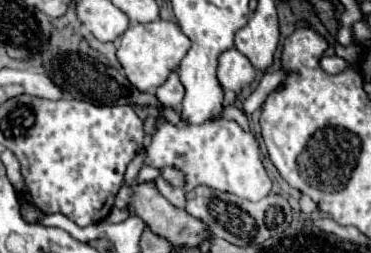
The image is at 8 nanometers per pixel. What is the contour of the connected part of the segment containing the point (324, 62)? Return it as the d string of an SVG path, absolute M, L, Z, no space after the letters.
M323 57L321 59L321 67L323 67L323 71L327 71L327 73L341 73L345 67L349 67L347 65L347 61L343 61L341 57Z

